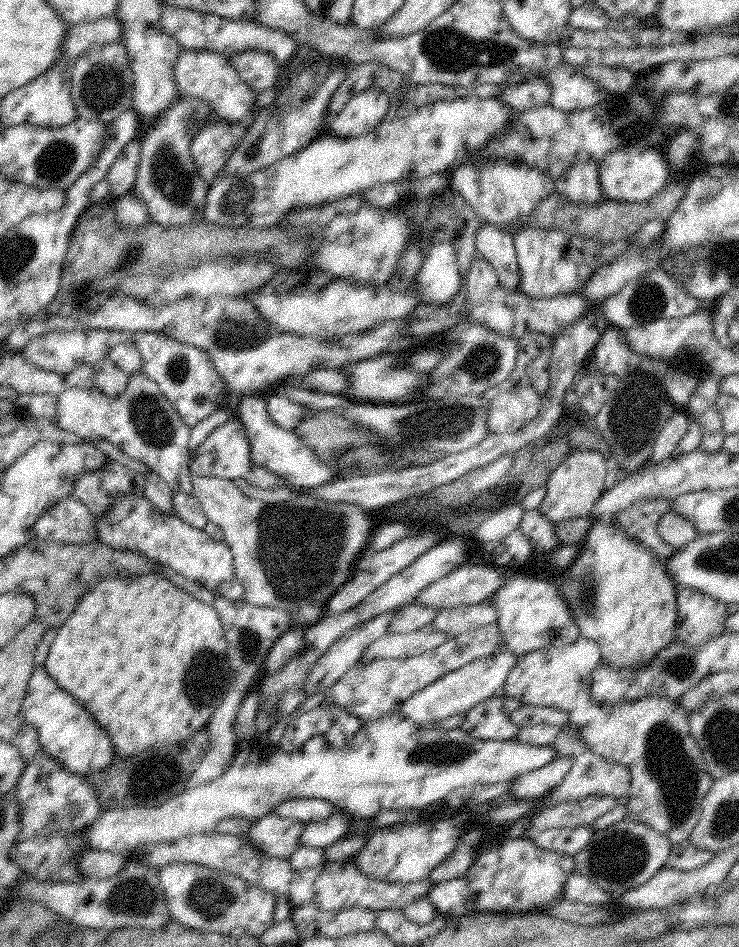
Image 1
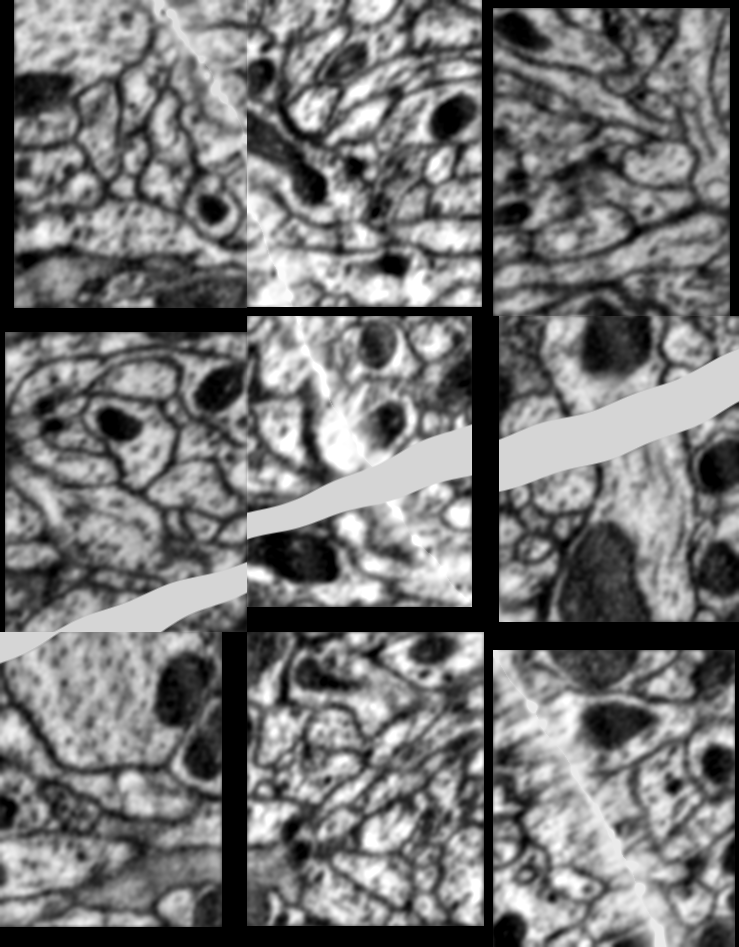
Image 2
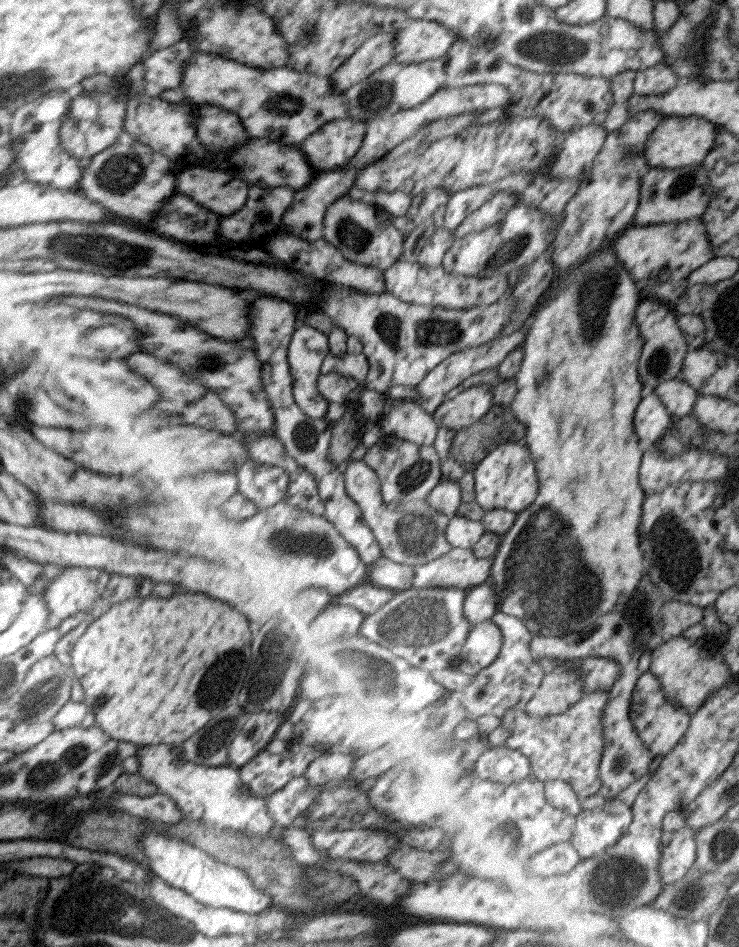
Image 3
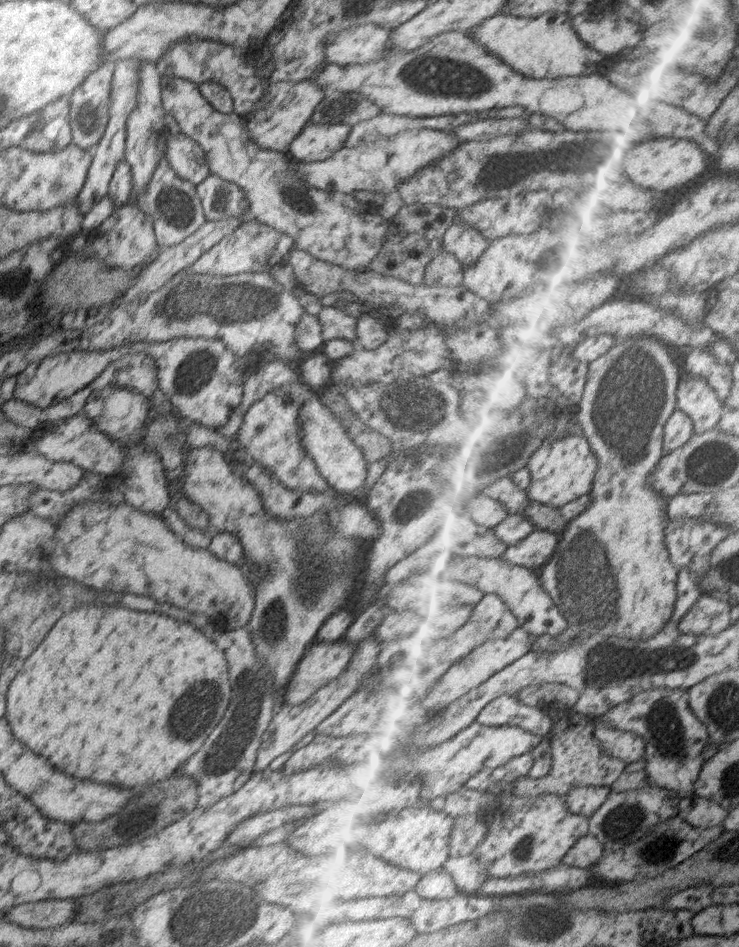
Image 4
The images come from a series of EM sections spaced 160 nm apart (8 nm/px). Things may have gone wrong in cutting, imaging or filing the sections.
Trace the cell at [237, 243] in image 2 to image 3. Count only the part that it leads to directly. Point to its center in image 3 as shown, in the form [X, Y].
[268, 201]

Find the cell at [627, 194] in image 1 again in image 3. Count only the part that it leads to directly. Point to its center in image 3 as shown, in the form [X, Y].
[676, 143]

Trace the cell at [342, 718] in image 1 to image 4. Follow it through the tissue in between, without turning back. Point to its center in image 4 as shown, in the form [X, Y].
[349, 750]

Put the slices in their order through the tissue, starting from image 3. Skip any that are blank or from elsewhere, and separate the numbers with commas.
3, 2, 4, 1

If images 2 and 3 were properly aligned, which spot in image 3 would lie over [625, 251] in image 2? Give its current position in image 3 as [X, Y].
[629, 248]

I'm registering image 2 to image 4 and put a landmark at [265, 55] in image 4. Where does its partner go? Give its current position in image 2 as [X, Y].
[268, 19]

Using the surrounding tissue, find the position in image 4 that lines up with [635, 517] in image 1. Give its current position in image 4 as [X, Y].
[632, 517]

